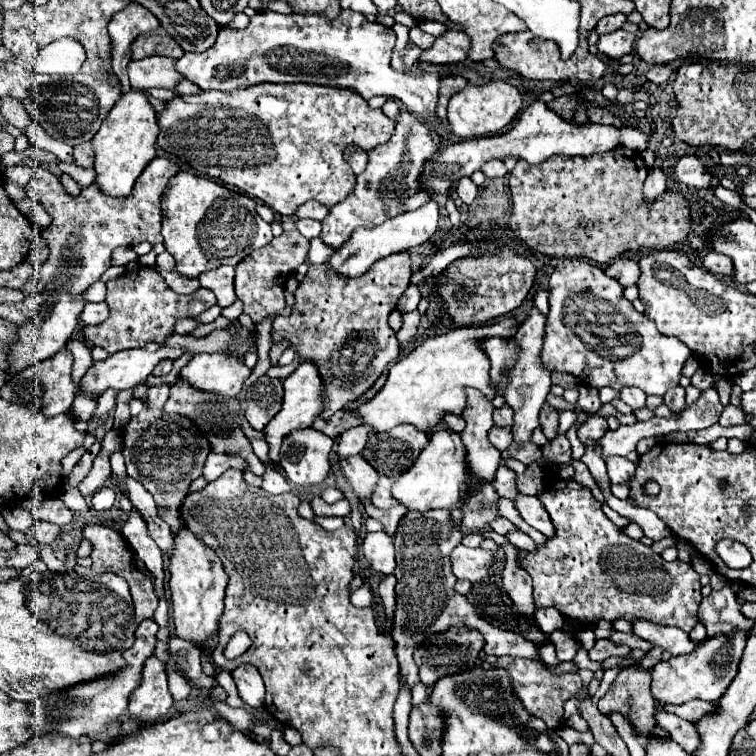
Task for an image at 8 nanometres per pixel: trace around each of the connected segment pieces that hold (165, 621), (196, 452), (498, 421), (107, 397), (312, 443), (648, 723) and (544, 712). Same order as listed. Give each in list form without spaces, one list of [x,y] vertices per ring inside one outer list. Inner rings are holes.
[[[162,599],[162,603],[158,605],[158,609],[156,609],[156,613],[154,613],[154,621],[156,621],[160,627],[168,627],[168,625],[170,625],[168,603],[166,603],[166,599]]]
[[[158,385],[148,389],[148,407],[128,421],[122,431],[122,445],[126,473],[148,489],[156,503],[158,515],[176,534],[183,525],[179,516],[180,505],[188,493],[190,483],[202,475],[210,445],[204,433],[200,433],[200,429],[196,429],[188,417],[180,417],[178,413],[164,413],[168,387],[170,385]]]
[[[504,405],[502,409],[494,411],[494,425],[496,427],[510,427],[512,425],[512,417],[514,417],[514,411],[508,405]]]
[[[116,389],[104,391],[104,395],[98,397],[98,407],[96,407],[92,419],[98,419],[98,417],[102,417],[102,415],[108,415],[108,413],[116,407],[116,395],[118,395]]]
[[[312,427],[304,429],[304,431],[296,431],[290,433],[284,443],[282,443],[282,459],[280,465],[286,473],[286,479],[294,485],[294,487],[310,487],[310,485],[320,485],[326,481],[328,471],[330,471],[330,451],[332,451],[332,439]]]
[[[626,667],[618,673],[608,693],[598,701],[598,709],[602,713],[618,711],[630,717],[638,739],[646,745],[648,729],[652,729],[654,721],[654,699],[650,695],[650,673],[640,667]],[[632,705],[632,707],[628,707]]]
[[[500,657],[494,667],[508,669],[508,675],[512,675],[512,693],[516,693],[516,699],[524,705],[524,709],[528,709],[530,715],[540,717],[552,731],[564,725],[564,703],[582,689],[582,679],[578,673],[552,675],[544,665],[518,657]]]

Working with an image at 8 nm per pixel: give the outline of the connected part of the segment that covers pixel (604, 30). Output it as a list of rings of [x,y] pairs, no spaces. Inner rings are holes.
[[[622,13],[606,15],[606,17],[602,17],[602,19],[598,21],[598,25],[596,25],[596,33],[598,33],[598,35],[608,35],[608,33],[620,29],[620,27],[624,25],[624,21],[626,21],[626,15],[622,15]]]

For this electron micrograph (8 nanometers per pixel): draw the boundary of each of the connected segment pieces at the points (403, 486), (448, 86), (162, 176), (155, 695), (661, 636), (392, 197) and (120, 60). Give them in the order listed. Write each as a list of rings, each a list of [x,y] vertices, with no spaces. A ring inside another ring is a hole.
[[[438,429],[432,433],[428,447],[420,453],[416,463],[394,481],[392,497],[408,511],[430,511],[430,509],[452,509],[460,501],[460,483],[466,481],[466,451],[458,433]]]
[[[444,75],[442,81],[440,81],[440,99],[438,99],[438,107],[436,107],[436,115],[440,119],[446,119],[446,107],[448,107],[448,101],[454,93],[462,91],[466,87],[466,79],[460,77],[460,75]]]
[[[166,157],[152,159],[142,175],[138,177],[132,193],[124,199],[106,197],[98,191],[96,185],[86,187],[76,199],[72,199],[60,179],[52,175],[48,169],[37,166],[30,183],[26,185],[26,197],[22,201],[14,201],[14,205],[30,217],[32,205],[42,203],[42,207],[52,217],[52,225],[42,237],[48,241],[50,259],[40,269],[42,281],[38,287],[46,287],[46,293],[36,293],[30,297],[32,303],[32,319],[28,325],[18,329],[18,341],[12,345],[10,357],[10,373],[22,371],[24,367],[44,361],[56,355],[70,339],[78,325],[80,311],[84,307],[82,293],[98,281],[98,277],[110,267],[110,255],[118,245],[138,245],[148,241],[152,245],[162,243],[162,207],[160,197],[168,187],[168,181],[178,173],[178,165]]]
[[[152,655],[144,661],[142,679],[140,685],[132,691],[128,713],[130,717],[150,723],[164,717],[172,703],[174,701],[168,693],[168,675],[164,671],[164,663]]]
[[[640,619],[640,621],[634,621],[634,633],[650,641],[652,645],[658,645],[670,651],[672,655],[688,655],[696,649],[696,643],[688,637],[688,633],[676,627],[662,627]]]
[[[400,111],[396,115],[396,131],[384,143],[368,153],[368,167],[356,179],[352,193],[334,205],[328,217],[322,221],[320,239],[324,245],[338,249],[356,227],[378,225],[390,217],[396,217],[404,211],[404,201],[420,191],[420,177],[424,171],[424,161],[430,161],[440,149],[440,137],[436,131],[430,131],[416,115]]]
[[[130,3],[108,23],[108,33],[112,37],[112,69],[120,81],[122,93],[130,91],[130,82],[126,67],[130,61],[132,41],[148,31],[158,29],[158,19],[138,3]]]

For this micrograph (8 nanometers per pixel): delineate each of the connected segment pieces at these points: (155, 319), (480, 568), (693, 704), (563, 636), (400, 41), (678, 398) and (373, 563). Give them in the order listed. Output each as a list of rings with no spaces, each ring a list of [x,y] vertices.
[[[140,267],[136,271],[128,271],[118,279],[112,279],[106,283],[106,305],[110,309],[110,317],[100,323],[100,325],[86,325],[82,329],[82,339],[94,347],[102,347],[108,353],[116,353],[116,351],[124,351],[124,349],[134,349],[134,347],[142,347],[148,341],[154,343],[164,343],[164,337],[168,337],[174,331],[174,323],[182,317],[198,317],[202,311],[210,309],[216,305],[216,297],[210,289],[198,289],[192,295],[178,295],[174,293],[166,281],[152,269],[152,267]]]
[[[458,545],[450,553],[450,561],[452,561],[452,573],[458,579],[466,579],[466,581],[478,583],[478,581],[484,581],[486,577],[492,575],[494,553],[492,551],[484,551],[480,547],[470,549],[470,547]]]
[[[702,700],[688,701],[682,705],[664,705],[664,711],[674,713],[679,717],[695,723],[704,715],[713,712],[715,703]]]
[[[554,631],[550,635],[550,639],[556,645],[556,657],[558,657],[558,661],[572,661],[574,659],[574,655],[576,655],[576,651],[578,651],[580,645],[572,639],[570,633],[566,633],[566,631]]]
[[[396,23],[392,29],[398,37],[392,51],[392,67],[394,71],[408,73],[416,65],[422,51],[418,47],[408,47],[408,27],[404,27],[402,23]]]
[[[676,385],[676,387],[668,389],[668,393],[664,395],[664,405],[666,405],[670,411],[680,413],[680,411],[686,407],[686,403],[684,403],[684,387]]]
[[[384,531],[380,533],[368,533],[364,543],[364,557],[370,563],[370,567],[382,575],[392,575],[396,561],[394,561],[394,545],[392,537],[388,537]]]

